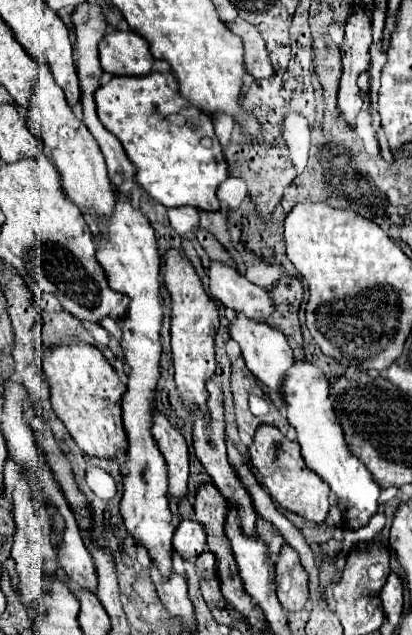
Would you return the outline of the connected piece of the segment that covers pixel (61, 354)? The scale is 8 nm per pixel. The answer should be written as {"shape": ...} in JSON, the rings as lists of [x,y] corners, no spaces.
{"shape":[[[70,341],[62,347],[52,349],[52,353],[44,359],[44,371],[48,373],[52,409],[86,455],[114,459],[118,451],[128,449],[120,411],[120,401],[126,393],[126,385],[100,349]]]}

